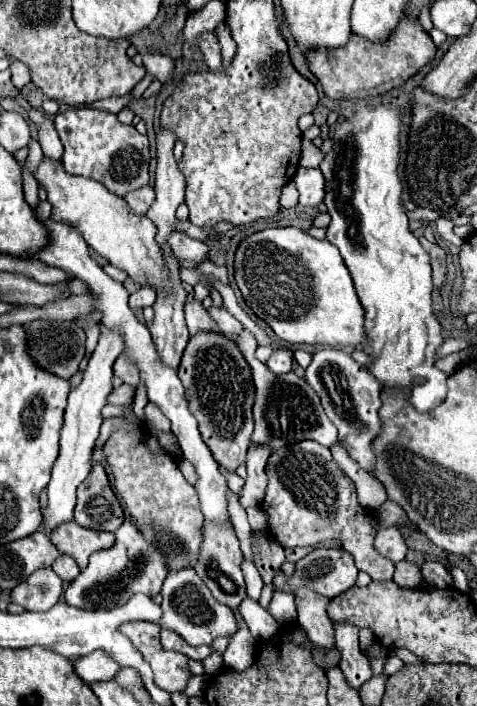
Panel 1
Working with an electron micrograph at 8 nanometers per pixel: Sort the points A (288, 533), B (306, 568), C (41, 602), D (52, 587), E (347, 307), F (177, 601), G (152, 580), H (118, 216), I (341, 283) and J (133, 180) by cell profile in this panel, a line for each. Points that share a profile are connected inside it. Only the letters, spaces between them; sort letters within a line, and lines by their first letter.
A
B
C D
E I
F
G
H
J

